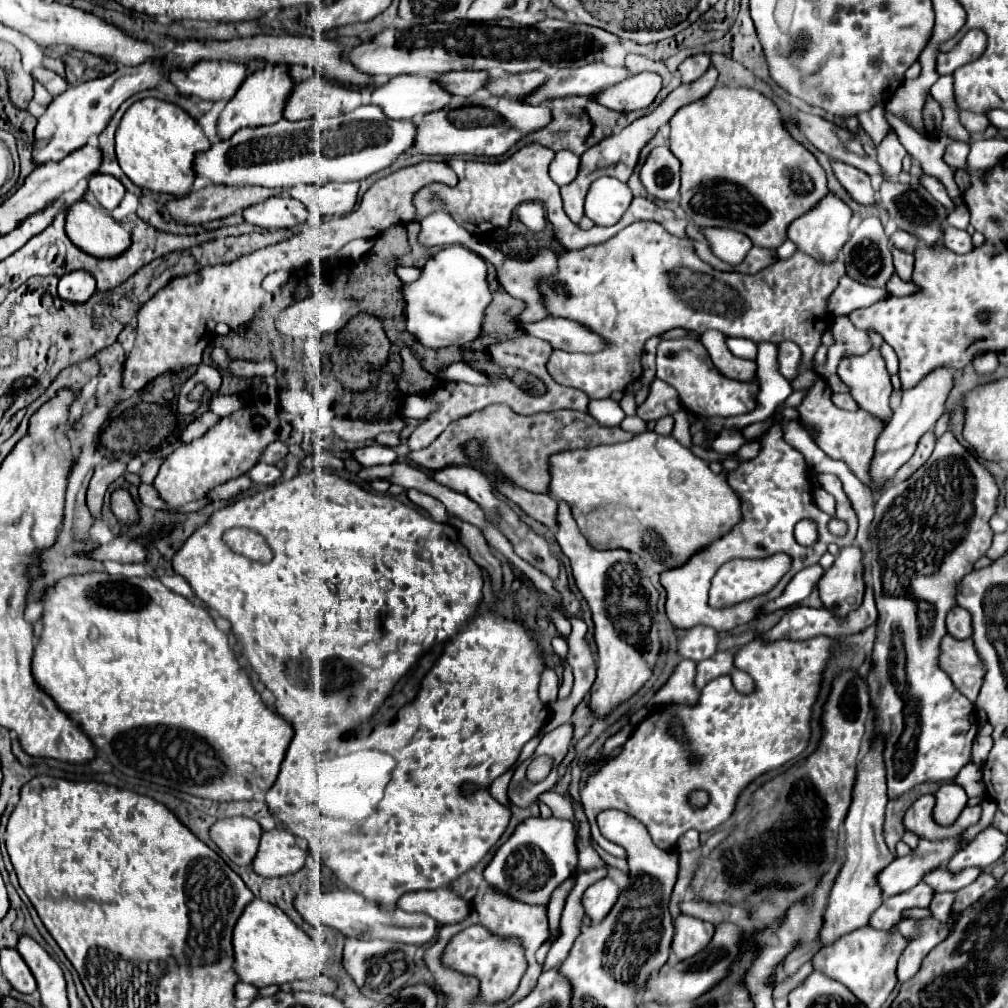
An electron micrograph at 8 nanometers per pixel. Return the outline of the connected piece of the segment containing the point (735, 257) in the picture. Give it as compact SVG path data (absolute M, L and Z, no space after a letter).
M703 226L699 230L709 242L711 252L729 264L741 264L743 256L747 256L747 252L753 248L753 242L743 232L719 226Z

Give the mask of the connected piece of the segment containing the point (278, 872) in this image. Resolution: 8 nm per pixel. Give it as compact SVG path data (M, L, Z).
M289 830L263 832L259 850L251 868L263 878L295 874L305 864L307 850L297 844L297 838Z

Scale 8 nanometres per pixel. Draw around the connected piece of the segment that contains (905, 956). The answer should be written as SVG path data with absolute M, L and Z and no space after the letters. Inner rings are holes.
M921 918L905 920L901 924L901 934L907 940L907 946L897 962L897 978L899 982L905 982L919 970L921 960L929 950L949 936L949 928L935 918Z

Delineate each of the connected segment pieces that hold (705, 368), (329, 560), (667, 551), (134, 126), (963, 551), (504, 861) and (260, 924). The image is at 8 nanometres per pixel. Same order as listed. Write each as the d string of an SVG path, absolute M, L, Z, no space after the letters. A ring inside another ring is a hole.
M695 338L663 340L657 348L657 378L671 384L681 398L685 410L697 416L737 416L755 408L755 396L759 392L757 378L753 382L737 382L725 378L713 366L705 346Z
M326 468L314 469L308 473L299 474L291 480L277 482L253 496L243 496L233 504L215 510L209 516L209 520L203 526L199 526L175 554L173 570L187 578L199 600L207 602L221 616L231 620L233 632L239 636L249 664L255 668L255 672L259 672L259 680L277 696L275 710L295 728L295 736L285 754L281 774L273 784L273 788L269 788L267 792L267 806L271 814L279 818L295 834L295 798L293 798L295 792L281 792L281 782L283 778L285 780L291 778L293 766L301 762L307 762L307 766L315 766L317 784L313 790L315 798L311 798L311 802L315 804L315 810L321 810L325 816L337 818L339 828L347 826L347 846L335 846L335 842L327 842L325 850L313 850L313 854L347 888L361 894L365 900L377 902L383 910L393 910L397 906L397 900L407 892L437 890L451 884L455 878L471 870L505 832L511 812L507 806L499 804L489 794L489 786L497 776L501 776L513 766L513 762L521 754L521 748L535 734L541 732L541 728L547 724L551 716L549 708L539 700L539 682L541 672L545 670L545 662L531 632L519 620L505 618L491 610L479 612L479 600L483 600L481 592L483 574L481 568L471 560L467 548L455 536L451 536L457 534L457 530L451 524L435 522L427 514L421 514L413 506L407 506L389 494L367 492L355 482L339 478ZM233 526L243 526L261 534L273 552L273 560L267 564L251 562L249 558L243 558L227 550L221 536L227 528ZM465 784L475 784L475 792L465 792L463 790Z
M655 432L637 434L633 440L623 444L619 442L587 450L559 452L555 458L551 458L551 496L555 496L557 500L565 500L573 508L573 516L583 536L595 548L625 548L637 552L657 574L663 574L689 562L691 556L705 550L715 540L723 538L723 534L727 534L743 516L739 496L735 494L735 490L731 490L725 472L711 472L705 460L697 458L689 448L681 446L673 436L659 436ZM601 504L621 504L629 508L639 528L649 528L649 534L639 542L631 542L627 538L627 530L605 530L603 524L589 524L589 514Z
M145 98L131 104L119 122L115 140L119 166L137 186L173 196L189 192L195 180L195 172L191 170L195 152L211 146L199 124L187 112L157 98Z
M947 430L937 440L931 458L911 478L889 486L875 502L875 518L869 524L867 558L871 562L871 586L875 592L879 620L873 666L867 684L873 708L871 736L883 736L885 740L883 762L889 800L899 798L923 782L953 780L955 774L971 760L971 744L979 730L975 706L941 670L939 654L941 640L947 634L945 616L957 606L957 586L973 570L975 560L985 556L991 548L993 530L989 520L997 512L997 500L999 488L995 484L995 476L955 440L951 430Z
M555 816L543 820L543 818L527 818L517 826L513 836L497 850L489 866L485 868L485 882L497 890L507 894L509 898L517 902L525 902L531 906L547 906L549 898L555 888L559 888L571 874L573 868L577 866L577 848L575 848L575 828L567 820L559 820Z
M255 898L247 904L233 928L233 954L233 970L239 976L239 980L257 988L265 988L271 984L279 986L293 980L309 980L323 974L331 948L311 940L277 906Z

